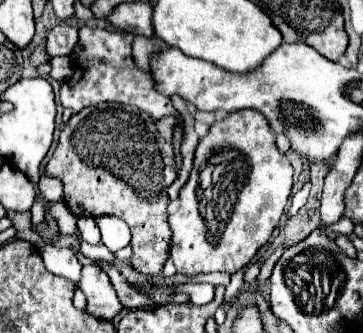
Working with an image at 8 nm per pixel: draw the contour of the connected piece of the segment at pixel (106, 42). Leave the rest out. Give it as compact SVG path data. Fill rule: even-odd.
M80 28L80 60L74 62L76 72L70 80L66 80L60 88L60 102L64 108L72 108L72 112L80 112L86 106L96 106L100 102L120 102L132 104L146 112L152 120L160 120L166 116L174 116L180 120L180 114L170 104L168 96L162 96L156 90L156 82L150 74L140 72L132 60L132 34L128 32L110 32L102 28ZM78 66L82 70L78 80Z

